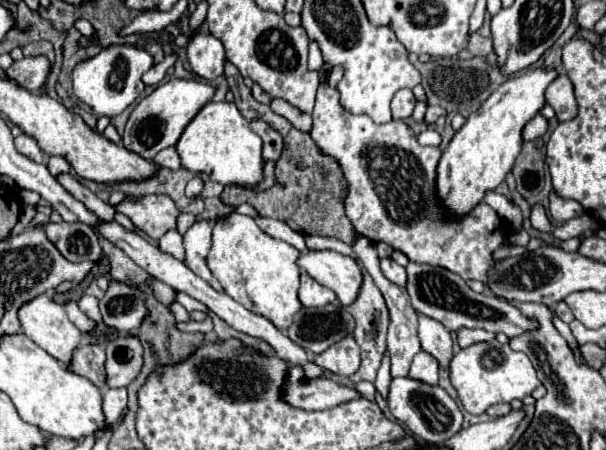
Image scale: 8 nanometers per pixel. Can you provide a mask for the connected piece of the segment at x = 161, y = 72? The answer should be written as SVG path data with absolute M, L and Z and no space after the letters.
M171 53L171 55L165 55L165 59L163 59L161 63L153 65L151 71L147 71L147 73L143 75L143 83L145 83L145 85L157 85L157 83L161 83L163 77L165 77L165 73L167 73L167 69L173 67L175 59L177 59L177 55L173 55L173 53Z

